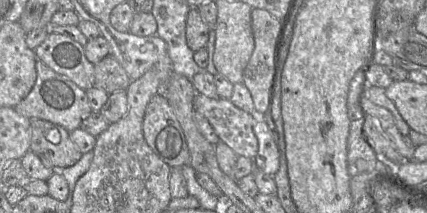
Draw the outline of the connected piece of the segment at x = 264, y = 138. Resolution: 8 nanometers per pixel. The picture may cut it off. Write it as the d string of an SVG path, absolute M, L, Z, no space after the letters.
M257 117L254 133L258 139L258 153L253 159L255 170L274 176L280 166L280 153L264 119Z

